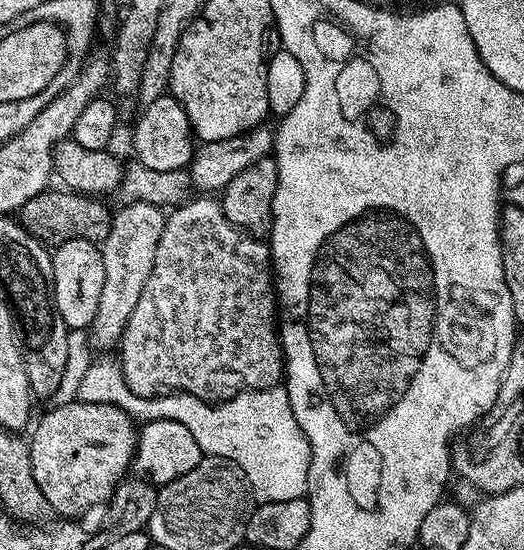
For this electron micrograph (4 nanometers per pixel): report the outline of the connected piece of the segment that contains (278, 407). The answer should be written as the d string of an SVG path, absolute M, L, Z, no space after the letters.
M100 356L84 370L75 397L90 404L114 404L141 423L174 420L184 425L198 440L201 455L225 457L242 468L250 494L257 503L302 498L308 492L310 444L294 420L287 389L277 384L268 390L246 390L225 402L204 402L198 396L179 392L143 398L126 384L119 361Z

